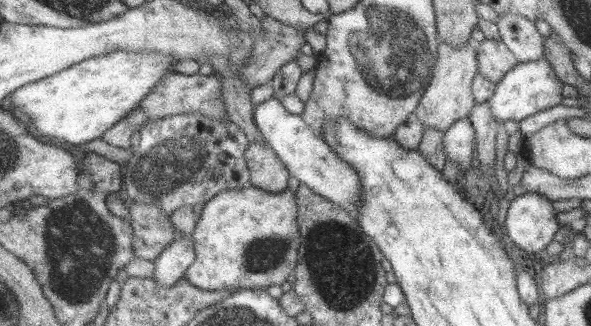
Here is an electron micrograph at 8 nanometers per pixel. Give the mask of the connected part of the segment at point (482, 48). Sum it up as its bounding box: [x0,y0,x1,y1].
[473,40,519,85]

